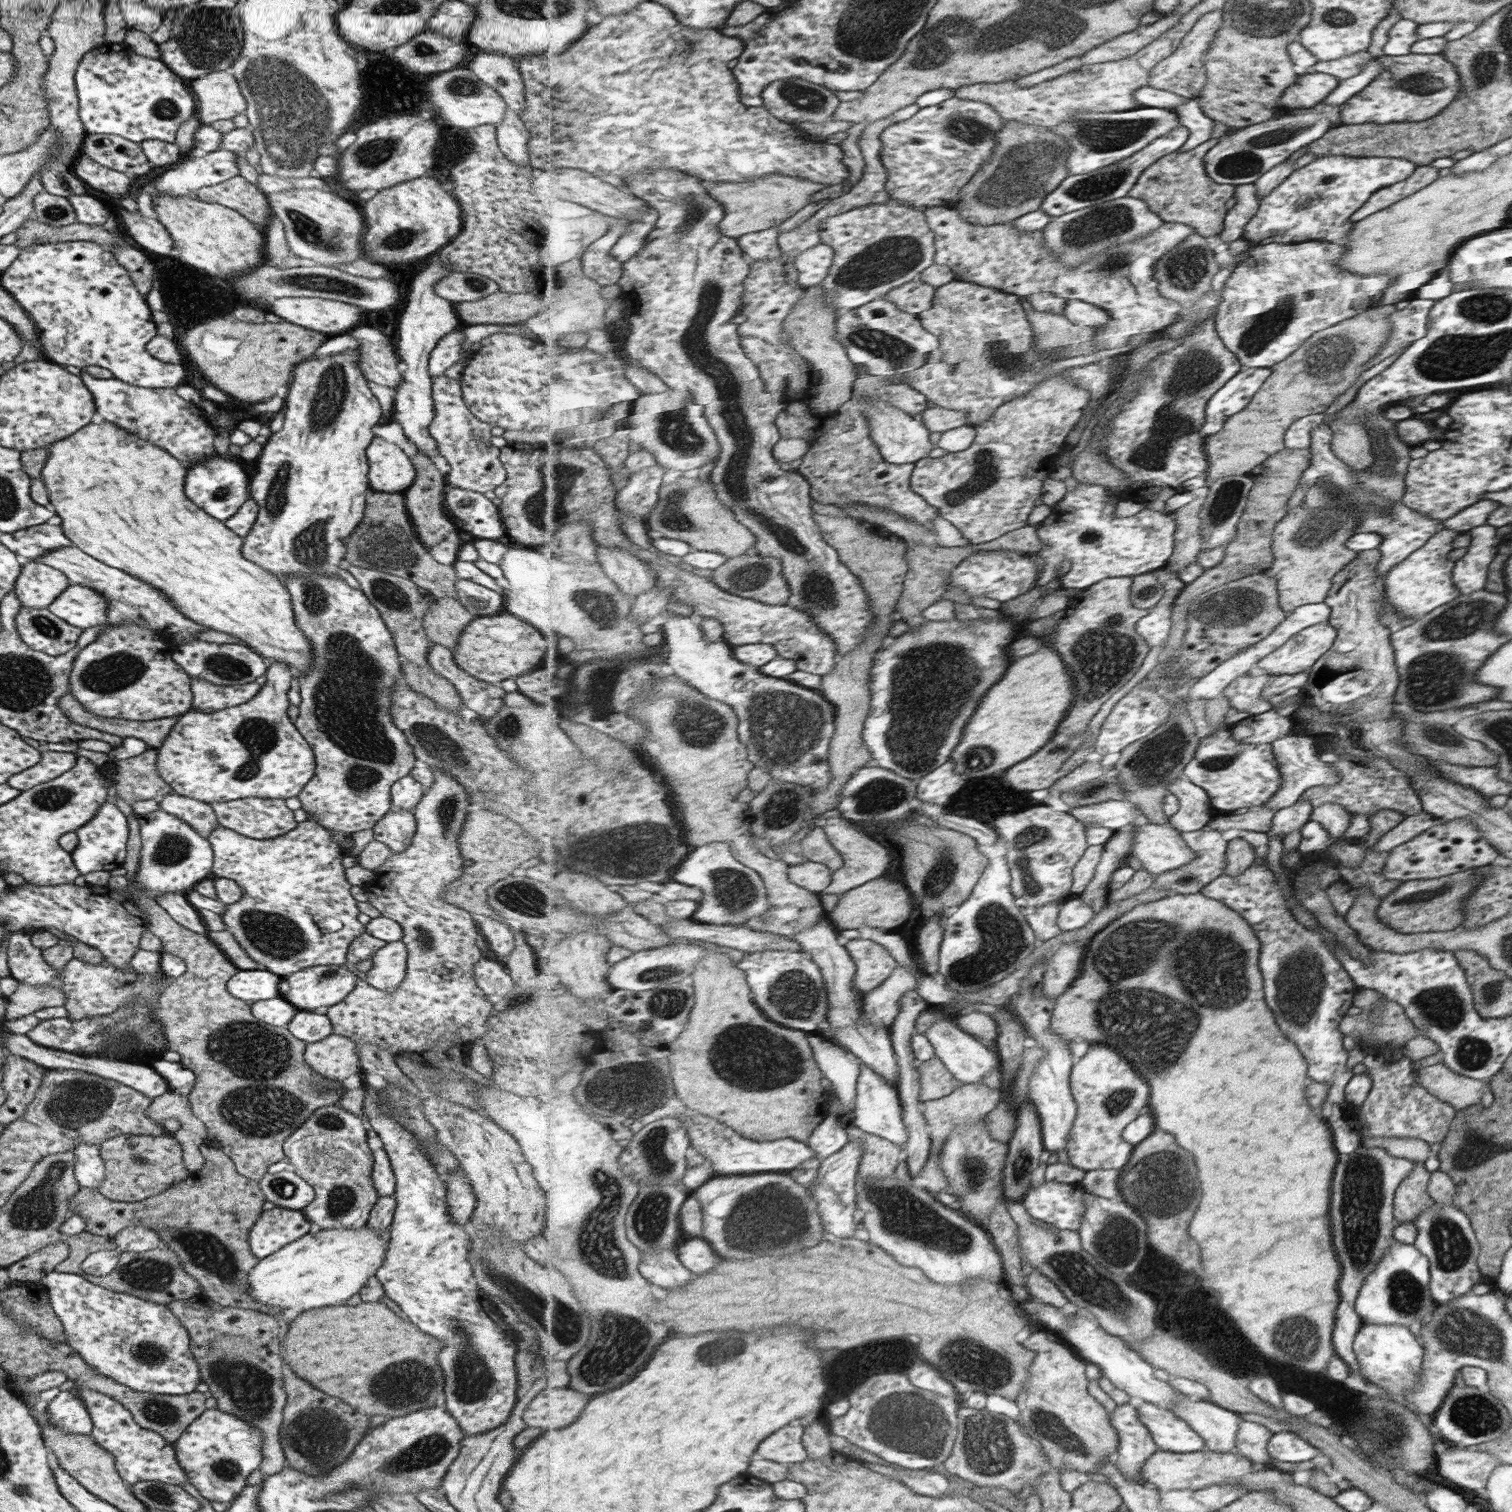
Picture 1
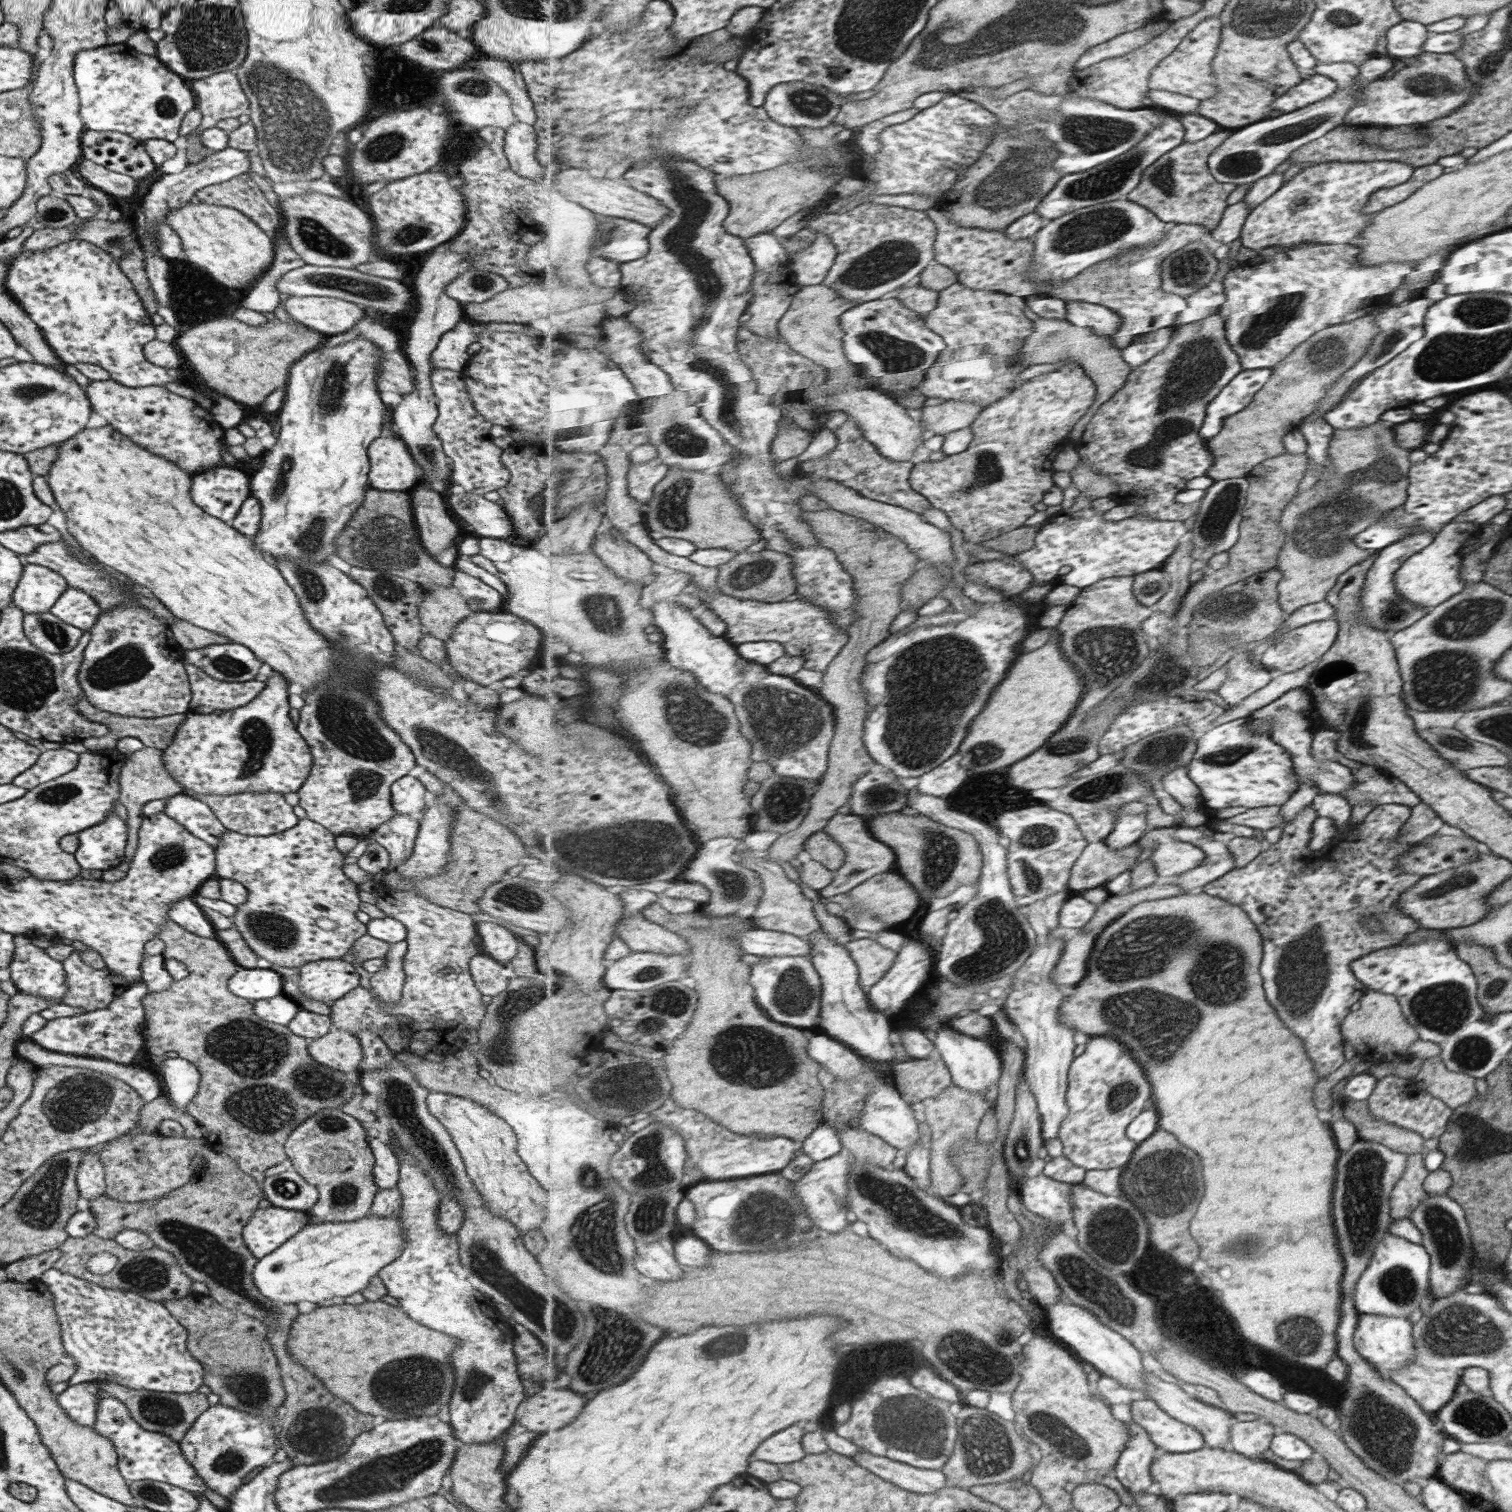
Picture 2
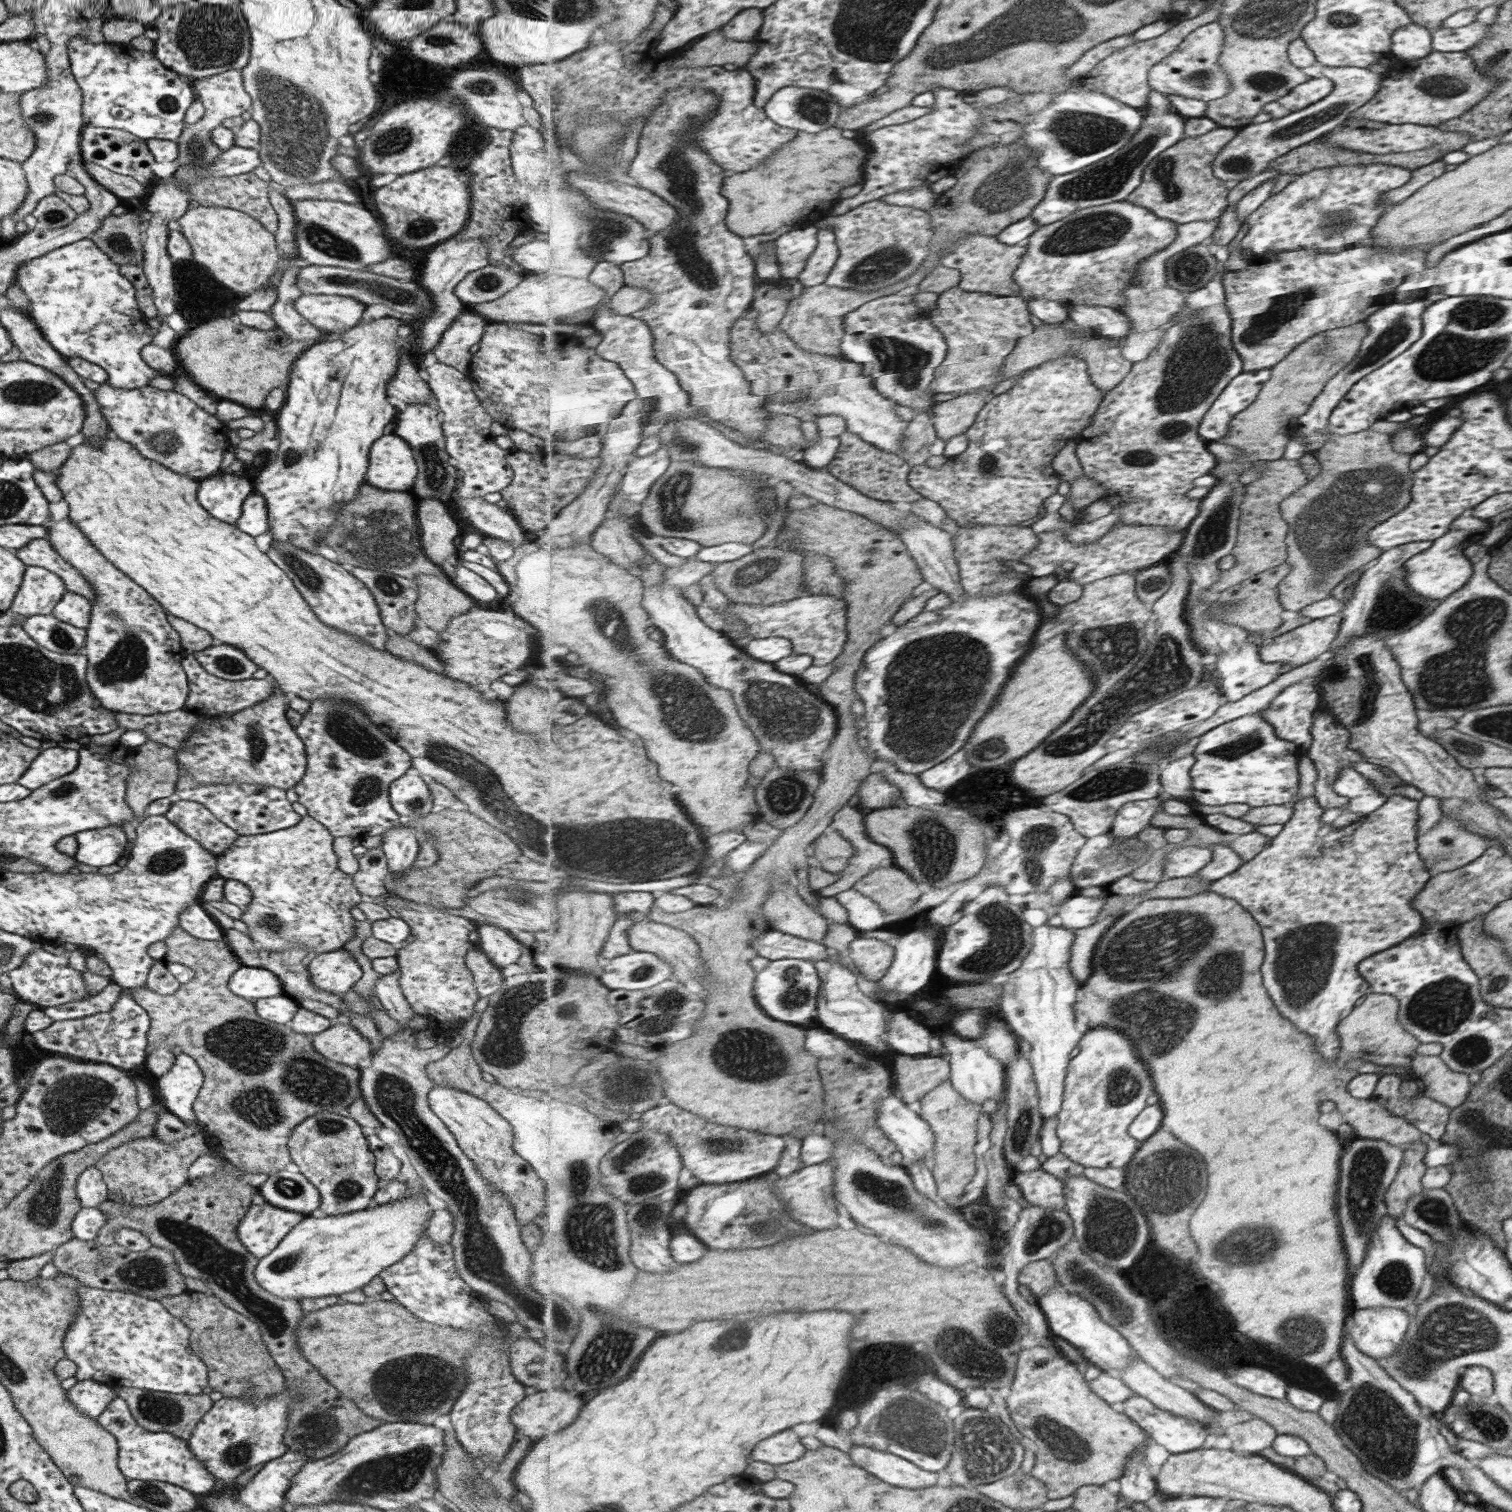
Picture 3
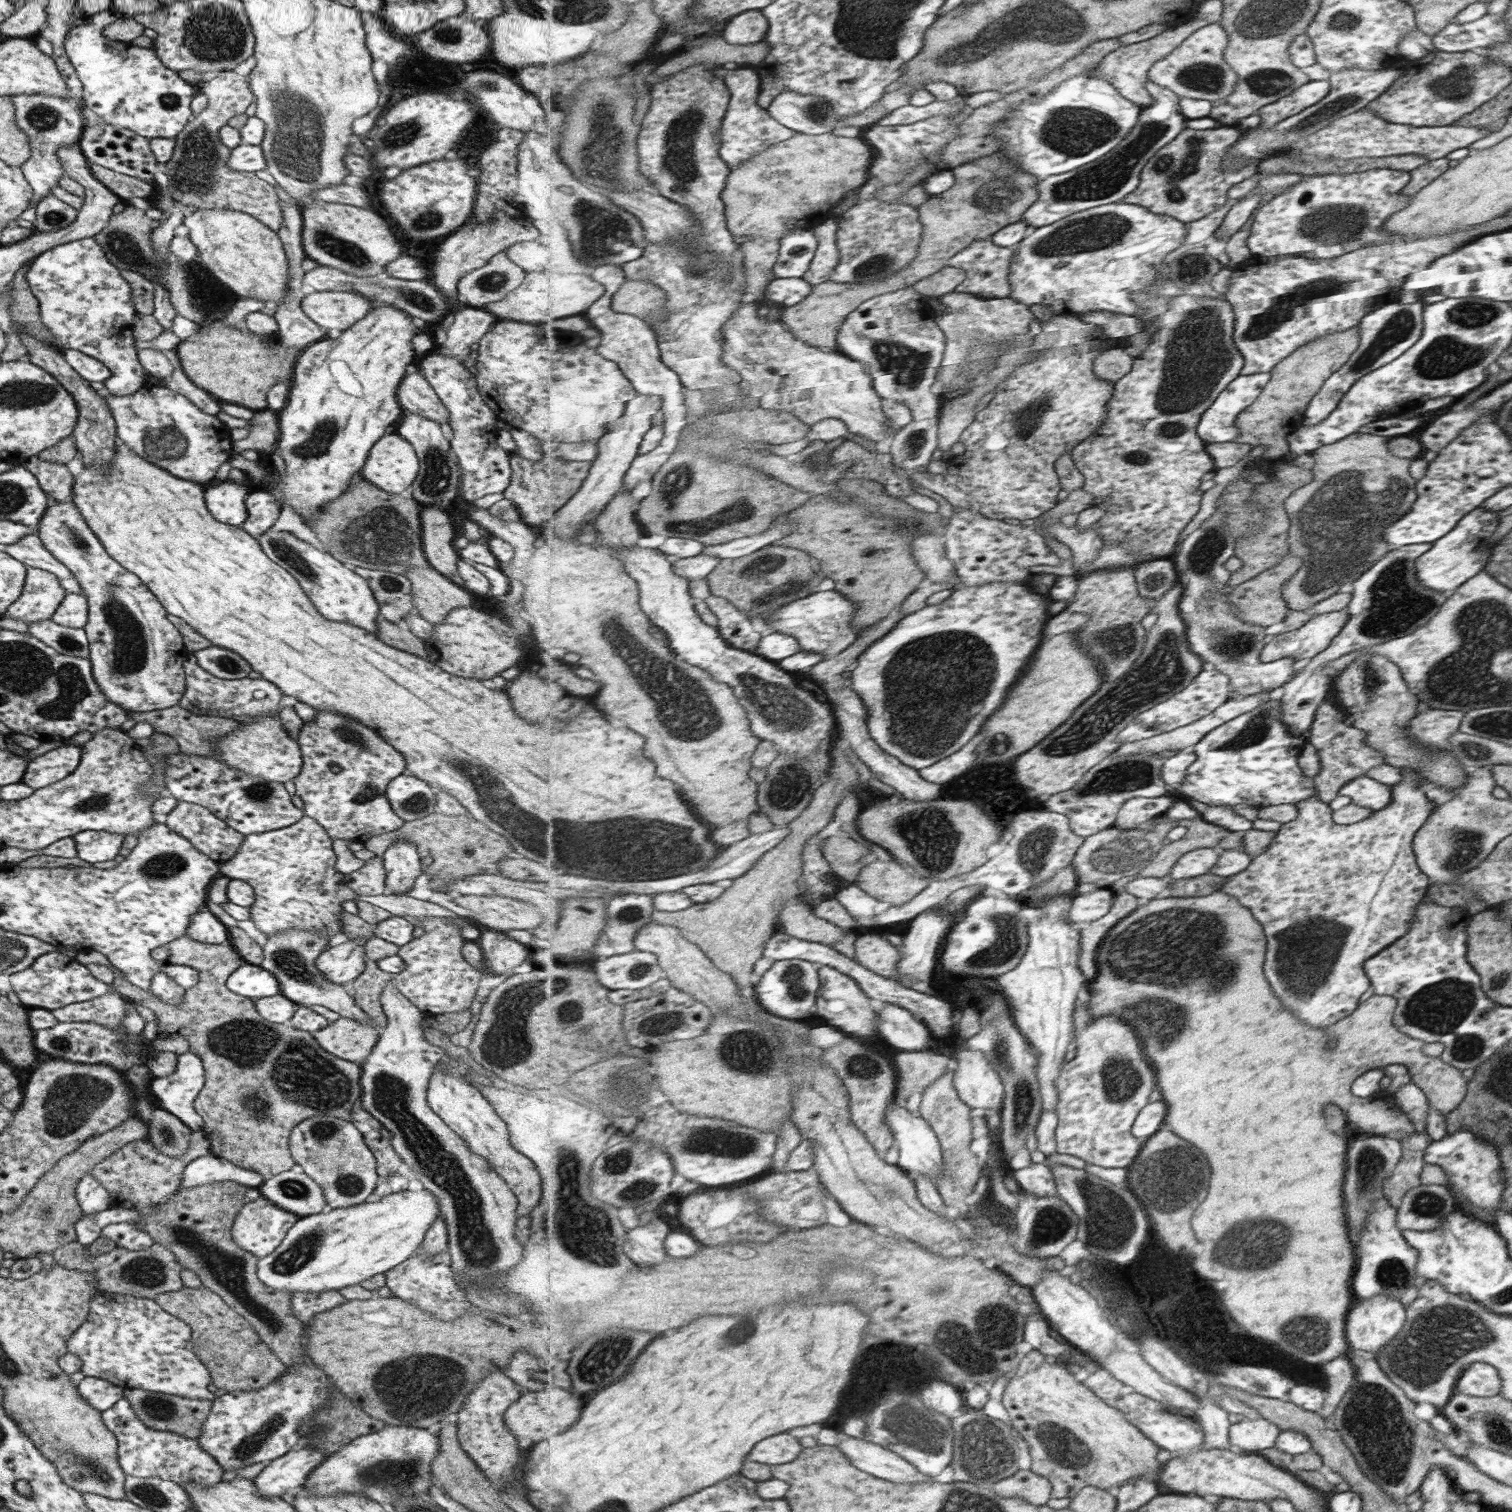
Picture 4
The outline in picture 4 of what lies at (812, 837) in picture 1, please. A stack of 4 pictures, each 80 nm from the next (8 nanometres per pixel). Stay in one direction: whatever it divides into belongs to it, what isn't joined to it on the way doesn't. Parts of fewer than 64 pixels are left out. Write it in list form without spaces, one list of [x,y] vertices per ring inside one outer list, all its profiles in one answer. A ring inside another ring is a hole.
[[[833,836],[825,839],[822,852],[829,862],[832,872],[841,880],[857,881],[856,867],[863,868],[859,861],[865,859],[872,850],[855,839]]]

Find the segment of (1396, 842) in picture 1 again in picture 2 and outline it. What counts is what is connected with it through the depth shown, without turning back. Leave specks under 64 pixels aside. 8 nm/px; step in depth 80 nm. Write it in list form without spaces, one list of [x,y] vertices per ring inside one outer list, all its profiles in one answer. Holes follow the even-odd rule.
[[[1424,802],[1412,806],[1411,811],[1412,814],[1409,815],[1407,822],[1400,828],[1400,834],[1395,840],[1397,842],[1413,845],[1426,836],[1437,832],[1445,824]]]

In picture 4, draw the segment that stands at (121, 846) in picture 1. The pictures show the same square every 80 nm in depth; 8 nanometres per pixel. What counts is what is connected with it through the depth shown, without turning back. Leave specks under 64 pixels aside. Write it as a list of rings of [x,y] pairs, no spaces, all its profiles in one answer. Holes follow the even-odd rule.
[[[83,831],[72,836],[78,859],[93,865],[117,856],[123,835],[105,831]]]

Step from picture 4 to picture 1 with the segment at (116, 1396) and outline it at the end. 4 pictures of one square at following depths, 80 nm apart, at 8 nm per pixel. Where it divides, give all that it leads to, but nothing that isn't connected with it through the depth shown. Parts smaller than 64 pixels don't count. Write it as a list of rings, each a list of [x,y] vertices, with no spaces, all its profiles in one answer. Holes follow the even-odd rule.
[[[61,1389],[45,1408],[50,1423],[59,1427],[64,1434],[89,1435],[91,1432],[91,1419],[79,1398],[75,1391]]]

